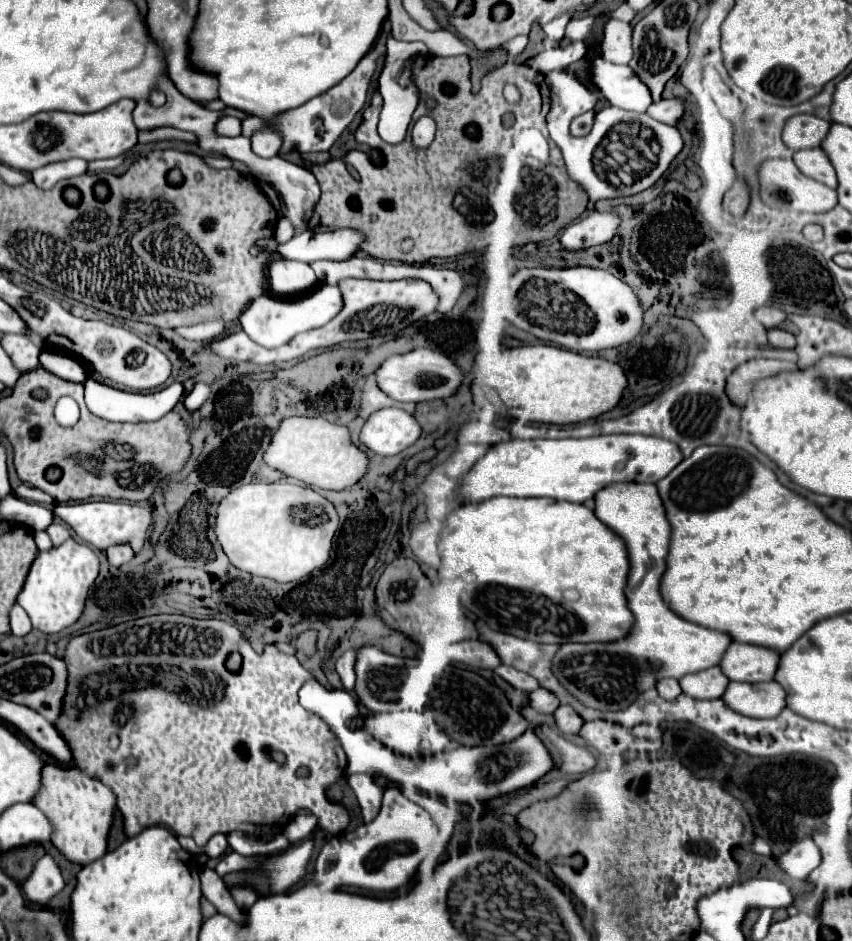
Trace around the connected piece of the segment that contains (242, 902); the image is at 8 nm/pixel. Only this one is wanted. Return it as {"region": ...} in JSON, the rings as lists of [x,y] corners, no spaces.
{"region":[[[233,888],[231,894],[233,894],[235,902],[237,902],[243,910],[251,908],[251,904],[257,900],[257,894],[255,894],[253,890],[249,890],[249,888]]]}

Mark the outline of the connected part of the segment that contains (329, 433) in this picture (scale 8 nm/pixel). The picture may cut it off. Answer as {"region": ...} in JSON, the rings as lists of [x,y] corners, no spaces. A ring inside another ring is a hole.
{"region":[[[285,418],[275,432],[263,460],[289,478],[301,480],[311,488],[345,490],[357,484],[369,468],[369,458],[351,442],[347,426],[333,424],[325,418]]]}

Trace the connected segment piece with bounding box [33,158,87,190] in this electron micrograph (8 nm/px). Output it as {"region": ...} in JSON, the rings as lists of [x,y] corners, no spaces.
{"region":[[[71,158],[71,160],[53,162],[53,164],[47,164],[43,168],[37,168],[33,172],[33,182],[35,182],[35,186],[39,186],[43,190],[49,190],[59,180],[81,176],[85,172],[87,172],[87,162],[85,160],[79,160],[79,158]]]}

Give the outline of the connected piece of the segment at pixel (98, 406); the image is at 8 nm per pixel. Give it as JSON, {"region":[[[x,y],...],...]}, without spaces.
{"region":[[[87,378],[85,404],[95,416],[109,420],[109,422],[151,422],[151,420],[159,420],[165,414],[169,414],[175,408],[175,404],[183,398],[183,392],[185,390],[183,390],[181,382],[173,382],[171,386],[157,390],[157,392],[151,392],[151,394],[135,394],[135,392],[123,392],[123,390],[113,388],[113,386],[101,384],[93,378]]]}

